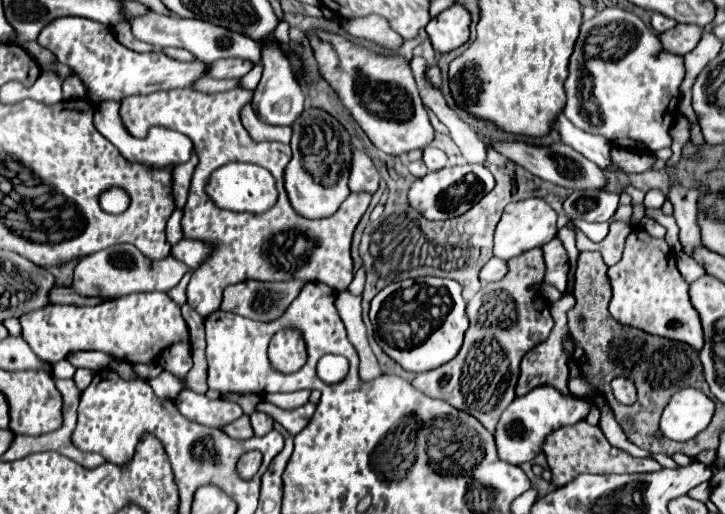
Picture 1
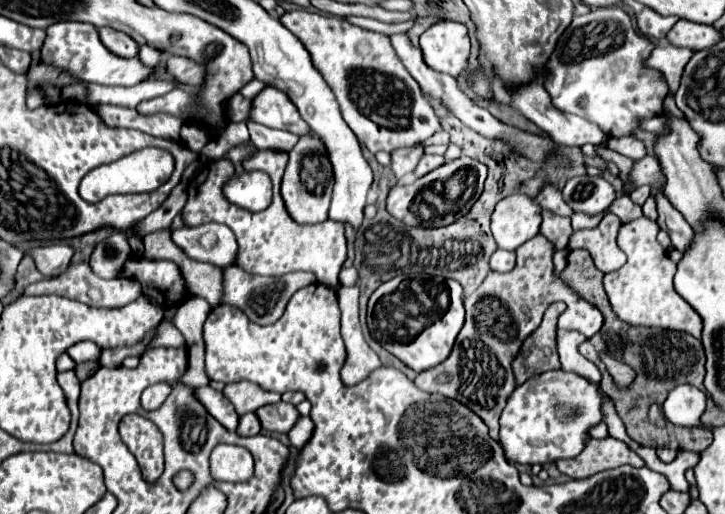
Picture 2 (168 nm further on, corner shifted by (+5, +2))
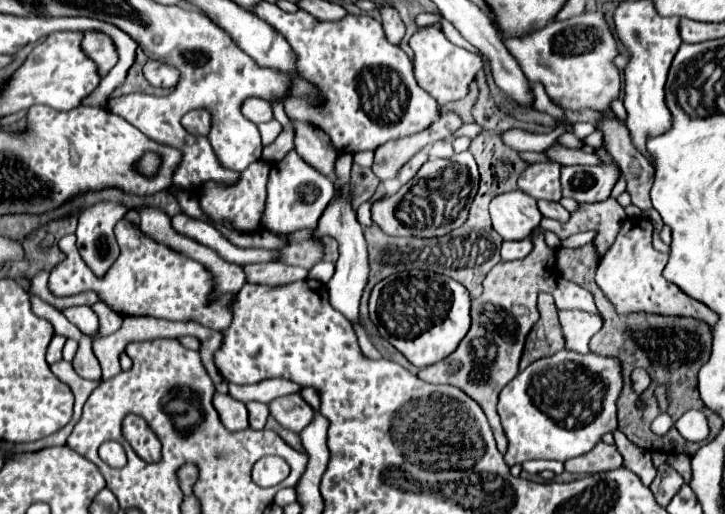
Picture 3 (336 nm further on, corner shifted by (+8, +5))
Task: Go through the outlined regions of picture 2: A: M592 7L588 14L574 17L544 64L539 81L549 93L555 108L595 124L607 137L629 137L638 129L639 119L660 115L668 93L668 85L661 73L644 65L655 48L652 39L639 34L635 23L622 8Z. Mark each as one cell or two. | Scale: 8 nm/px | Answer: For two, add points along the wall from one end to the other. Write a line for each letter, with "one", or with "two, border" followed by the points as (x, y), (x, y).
A: one

